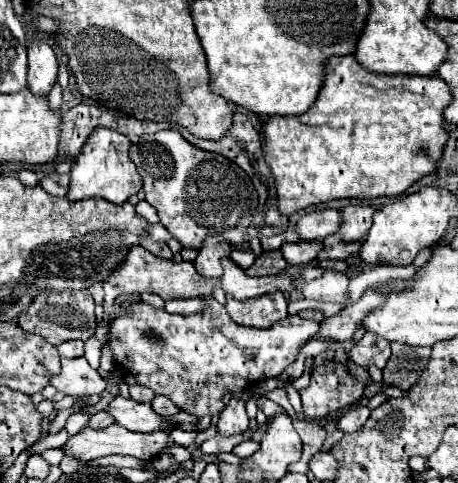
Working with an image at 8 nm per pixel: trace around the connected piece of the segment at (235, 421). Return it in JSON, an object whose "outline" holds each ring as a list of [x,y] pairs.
{"outline":[[[231,399],[229,405],[225,405],[225,409],[219,415],[217,433],[221,437],[231,437],[231,435],[245,433],[247,427],[249,427],[249,417],[245,413],[245,401]]]}

